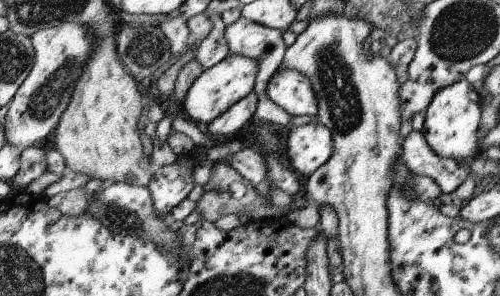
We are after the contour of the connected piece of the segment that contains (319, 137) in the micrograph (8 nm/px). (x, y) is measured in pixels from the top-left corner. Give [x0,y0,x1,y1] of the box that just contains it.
[286,119,332,177]

